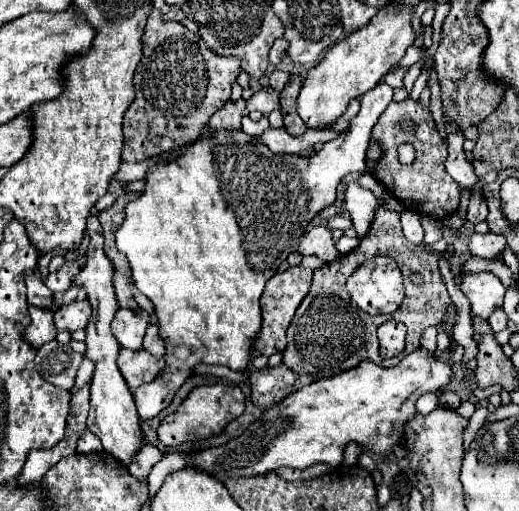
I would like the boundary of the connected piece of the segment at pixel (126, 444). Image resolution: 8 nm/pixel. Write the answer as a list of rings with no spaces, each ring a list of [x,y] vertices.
[[[97,217],[87,219],[87,235],[91,237],[89,247],[85,251],[87,261],[79,269],[79,273],[71,279],[73,287],[83,287],[87,291],[87,301],[91,303],[91,309],[93,309],[91,319],[85,327],[85,331],[87,331],[85,359],[91,359],[95,363],[95,371],[93,371],[93,379],[91,379],[90,409],[86,424],[87,429],[101,439],[103,449],[107,453],[111,453],[113,457],[117,457],[123,463],[129,463],[133,459],[133,453],[137,453],[137,449],[141,447],[143,435],[141,435],[133,395],[117,369],[117,357],[119,357],[121,345],[109,329],[109,325],[119,309],[115,289],[113,289],[113,269],[115,267],[113,267],[113,261],[109,261],[109,257],[103,251],[103,229],[101,229],[101,223]]]

